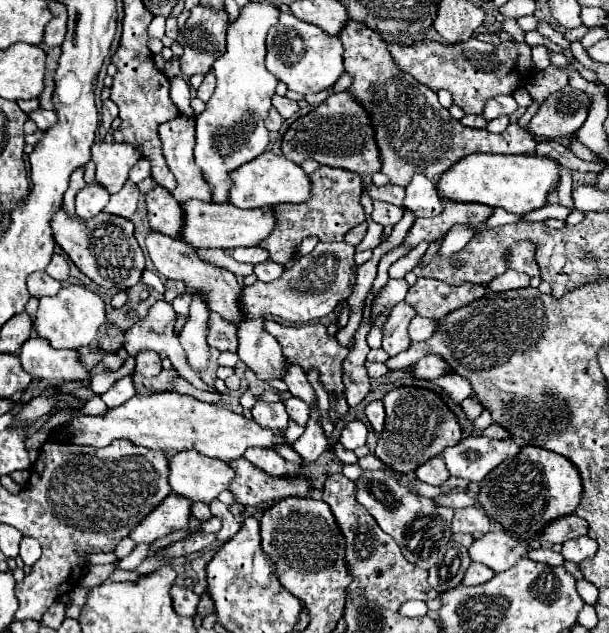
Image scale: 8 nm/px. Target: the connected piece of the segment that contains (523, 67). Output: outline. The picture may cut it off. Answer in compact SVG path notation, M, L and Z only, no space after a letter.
M475 37L461 43L441 43L435 39L415 41L411 45L399 45L387 41L387 47L395 59L395 65L407 71L413 79L427 85L435 93L447 89L453 95L453 103L469 113L483 113L487 99L513 93L513 89L531 77L531 47L517 41L503 41L501 45L489 45Z

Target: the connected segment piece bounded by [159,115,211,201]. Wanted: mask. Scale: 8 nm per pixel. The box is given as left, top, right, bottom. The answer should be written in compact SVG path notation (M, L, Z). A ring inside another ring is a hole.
M179 115L169 123L163 123L159 127L159 139L163 143L163 157L167 159L167 165L177 179L177 189L173 191L173 197L177 201L211 201L211 187L207 187L203 173L193 161L195 119Z

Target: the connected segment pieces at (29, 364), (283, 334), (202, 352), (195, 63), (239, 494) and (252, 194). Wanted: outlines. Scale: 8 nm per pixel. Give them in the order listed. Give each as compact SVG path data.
M29 337L19 351L19 359L23 369L39 381L79 383L89 379L77 351L53 349L45 339Z
M265 320L264 328L269 332L283 347L283 355L291 365L299 365L305 373L309 371L319 371L319 381L329 393L329 397L335 399L335 411L339 419L345 419L349 413L349 405L345 401L345 385L343 385L343 359L347 357L349 349L339 345L339 341L331 335L327 335L327 327L319 323L305 323L305 325L279 325L271 320Z
M195 295L191 301L191 317L187 319L179 341L187 353L189 363L195 371L203 371L209 363L209 345L207 345L207 317L209 307L201 295Z
M197 5L191 9L191 17L179 29L177 41L183 45L181 71L191 77L195 73L209 73L213 61L225 51L225 31L229 15L225 9L213 11Z
M235 459L229 463L231 467L235 467L235 479L227 489L241 505L261 505L273 499L305 497L313 491L309 481L303 477L299 479L273 477L253 467L253 463L247 463L247 459Z
M265 151L257 159L231 171L231 181L233 187L231 187L229 203L241 209L273 207L279 203L303 203L311 197L311 183L307 179L307 173L291 159L283 155L273 155L271 151Z

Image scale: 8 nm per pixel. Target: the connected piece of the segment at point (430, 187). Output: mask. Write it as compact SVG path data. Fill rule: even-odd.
M417 173L405 187L403 209L411 211L415 217L439 215L443 211L443 203L437 195L437 181L427 179L423 173Z

